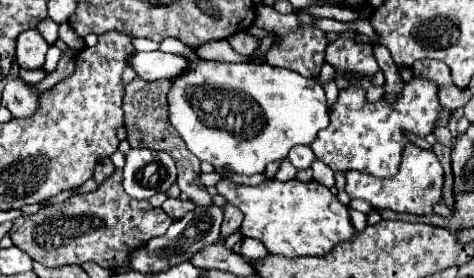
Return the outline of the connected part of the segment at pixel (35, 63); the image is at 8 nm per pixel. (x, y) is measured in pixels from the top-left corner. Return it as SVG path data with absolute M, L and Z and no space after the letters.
M29 29L17 37L17 63L23 69L41 69L49 45L37 29Z

